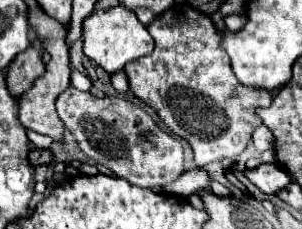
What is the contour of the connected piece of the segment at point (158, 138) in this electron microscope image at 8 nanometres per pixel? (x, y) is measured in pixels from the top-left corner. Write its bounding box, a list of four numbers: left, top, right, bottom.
[57,87,183,187]

